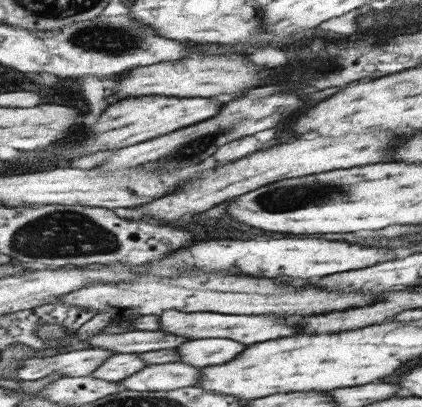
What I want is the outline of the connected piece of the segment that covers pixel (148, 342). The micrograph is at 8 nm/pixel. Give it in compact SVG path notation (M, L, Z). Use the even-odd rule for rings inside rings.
M130 329L128 332L115 333L115 334L101 334L101 332L99 332L98 334L93 334L90 338L88 337L86 340L89 342L90 347L92 347L93 349L97 349L97 348L110 349L115 354L118 354L118 353L144 354L147 352L152 352L152 351L177 349L179 346L182 346L187 340L193 340L193 339L187 339L186 337L173 335L172 333L161 331L160 329L157 331L139 331L135 329Z

